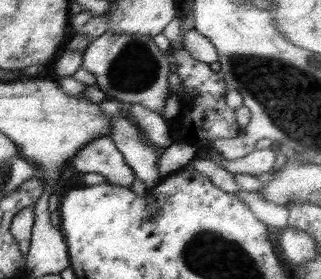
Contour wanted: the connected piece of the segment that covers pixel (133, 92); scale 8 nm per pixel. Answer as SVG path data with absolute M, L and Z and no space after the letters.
M107 30L99 38L93 39L82 51L82 67L96 77L96 85L109 99L116 99L125 107L141 104L153 112L161 114L171 90L169 75L174 66L167 61L163 52L146 34L115 34Z

